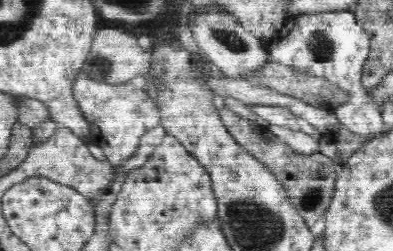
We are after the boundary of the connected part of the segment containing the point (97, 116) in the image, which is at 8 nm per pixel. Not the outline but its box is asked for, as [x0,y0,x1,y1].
[71,72,160,167]

